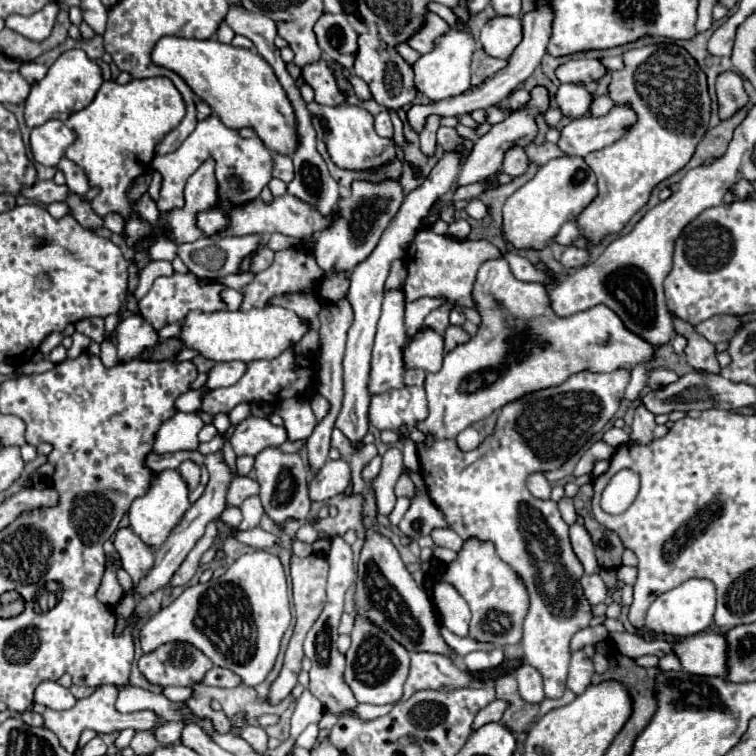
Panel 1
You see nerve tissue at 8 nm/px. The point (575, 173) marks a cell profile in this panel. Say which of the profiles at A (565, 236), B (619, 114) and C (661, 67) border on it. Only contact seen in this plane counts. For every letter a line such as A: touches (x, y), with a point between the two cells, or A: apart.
A: touches (561, 228)
B: touches (574, 155)
C: touches (596, 186)

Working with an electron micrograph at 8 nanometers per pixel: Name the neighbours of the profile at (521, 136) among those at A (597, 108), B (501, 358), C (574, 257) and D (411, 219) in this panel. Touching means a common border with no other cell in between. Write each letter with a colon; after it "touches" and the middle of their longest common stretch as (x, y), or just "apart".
A: apart
B: apart
C: apart
D: touches (459, 172)

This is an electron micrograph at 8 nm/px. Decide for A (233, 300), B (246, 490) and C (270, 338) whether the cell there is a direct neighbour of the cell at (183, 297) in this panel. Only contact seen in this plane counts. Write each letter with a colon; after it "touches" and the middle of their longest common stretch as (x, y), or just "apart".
A: touches (221, 297)
B: apart
C: touches (202, 311)

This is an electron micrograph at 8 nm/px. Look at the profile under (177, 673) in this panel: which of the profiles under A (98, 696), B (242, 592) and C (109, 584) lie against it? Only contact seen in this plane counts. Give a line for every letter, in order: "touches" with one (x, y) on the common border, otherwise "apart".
A: apart
B: touches (189, 643)
C: apart

